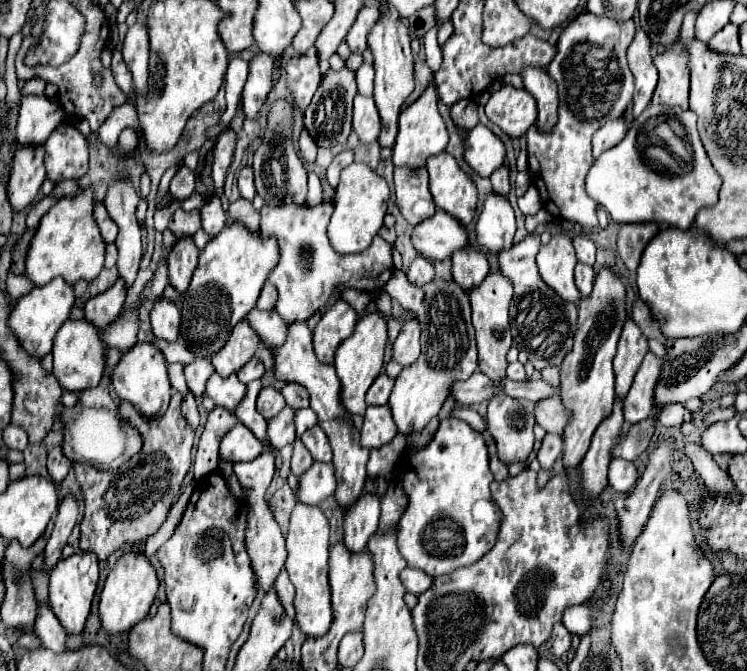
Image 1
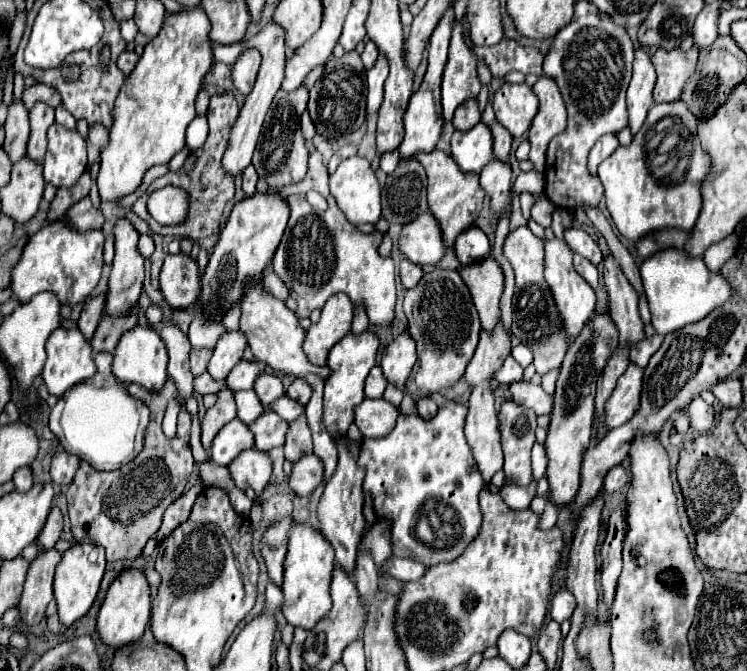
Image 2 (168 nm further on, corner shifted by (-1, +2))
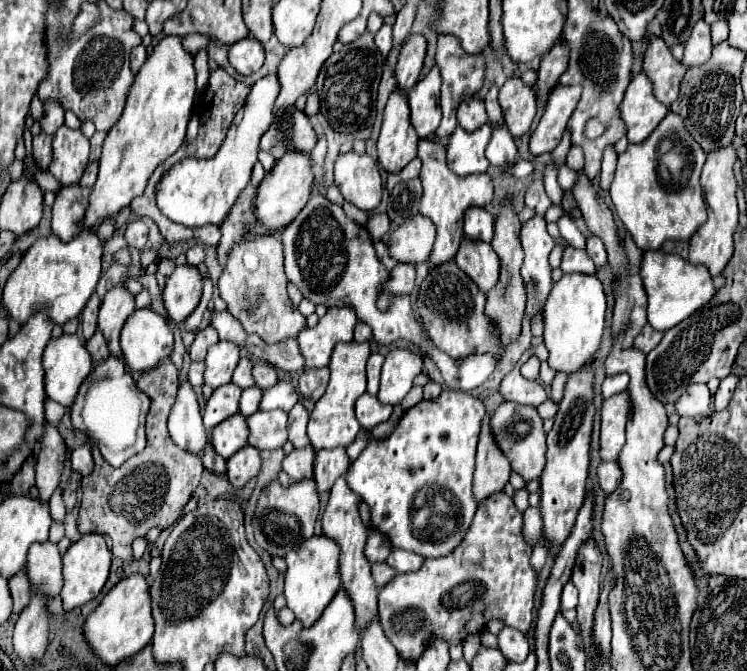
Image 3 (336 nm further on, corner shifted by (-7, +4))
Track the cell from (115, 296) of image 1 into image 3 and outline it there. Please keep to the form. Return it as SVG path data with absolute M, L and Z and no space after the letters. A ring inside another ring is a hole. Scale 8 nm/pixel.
M93 294L93 296L89 298L89 302L87 302L83 314L81 314L81 328L83 328L83 336L85 336L85 338L91 338L93 332L97 330L97 312L99 312L99 304L101 304L99 296Z

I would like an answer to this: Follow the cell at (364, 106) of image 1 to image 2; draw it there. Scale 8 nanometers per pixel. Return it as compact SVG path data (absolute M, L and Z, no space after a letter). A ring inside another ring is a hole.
M379 56L375 66L367 70L367 116L377 114L381 108L385 78L387 78L387 60Z

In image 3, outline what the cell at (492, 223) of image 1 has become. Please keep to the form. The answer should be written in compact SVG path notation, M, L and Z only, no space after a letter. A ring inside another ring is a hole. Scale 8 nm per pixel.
M493 126L493 136L487 146L487 160L493 166L503 168L515 162L515 154L517 154L517 148L507 126Z

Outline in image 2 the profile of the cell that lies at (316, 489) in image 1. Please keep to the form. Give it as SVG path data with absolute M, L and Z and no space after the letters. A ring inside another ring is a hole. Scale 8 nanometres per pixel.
M311 454L293 464L289 486L297 496L311 496L323 480L323 464L315 454Z

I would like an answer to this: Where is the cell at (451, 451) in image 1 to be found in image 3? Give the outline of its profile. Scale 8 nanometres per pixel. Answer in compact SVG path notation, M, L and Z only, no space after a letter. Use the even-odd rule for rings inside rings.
M443 390L437 400L421 400L409 408L389 438L369 442L359 458L351 462L347 484L369 504L371 528L385 534L393 548L403 548L421 554L423 558L437 558L451 552L467 534L477 510L471 482L483 416L485 406L479 398L469 396L469 392L463 390Z

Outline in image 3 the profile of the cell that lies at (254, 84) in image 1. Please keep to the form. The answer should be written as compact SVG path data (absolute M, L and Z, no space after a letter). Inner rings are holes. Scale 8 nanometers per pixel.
M247 36L229 46L229 62L243 76L257 72L263 66L263 60L265 60L263 44L253 36Z

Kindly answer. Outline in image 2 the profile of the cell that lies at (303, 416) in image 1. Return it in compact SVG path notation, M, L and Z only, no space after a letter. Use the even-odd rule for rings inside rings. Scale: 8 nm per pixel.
M281 396L279 400L275 400L275 404L271 404L271 410L277 412L287 422L295 422L299 416L305 414L305 408L299 402L289 400L287 396Z

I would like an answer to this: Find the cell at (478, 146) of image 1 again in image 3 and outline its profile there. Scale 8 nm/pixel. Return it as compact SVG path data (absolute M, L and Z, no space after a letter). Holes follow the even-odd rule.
M491 124L481 126L475 132L467 132L457 126L447 144L447 166L457 176L481 174L487 170L489 160L485 158L485 146L491 138Z

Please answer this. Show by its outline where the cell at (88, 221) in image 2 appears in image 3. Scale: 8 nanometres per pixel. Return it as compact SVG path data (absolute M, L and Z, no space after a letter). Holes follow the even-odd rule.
M79 184L63 186L57 192L53 204L53 234L61 242L69 242L81 230L81 218L89 206L91 188L81 188Z

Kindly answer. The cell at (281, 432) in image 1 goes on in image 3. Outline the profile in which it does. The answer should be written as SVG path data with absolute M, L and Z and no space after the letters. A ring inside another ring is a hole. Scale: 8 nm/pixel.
M281 410L255 412L247 418L249 438L247 442L259 450L281 448L287 440L287 414Z

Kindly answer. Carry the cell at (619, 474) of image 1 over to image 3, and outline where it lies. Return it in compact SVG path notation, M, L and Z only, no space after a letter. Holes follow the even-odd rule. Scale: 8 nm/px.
M601 462L597 466L597 478L599 478L601 490L611 494L617 488L617 482L621 482L621 470L617 462Z

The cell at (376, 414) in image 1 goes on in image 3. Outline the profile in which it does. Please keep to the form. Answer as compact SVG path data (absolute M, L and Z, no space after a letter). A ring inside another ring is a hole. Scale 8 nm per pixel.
M365 392L363 396L359 396L359 400L355 402L355 412L357 412L357 420L361 424L361 428L371 430L373 426L389 420L393 408L385 406L381 402L377 402L375 396L371 396L369 392Z

